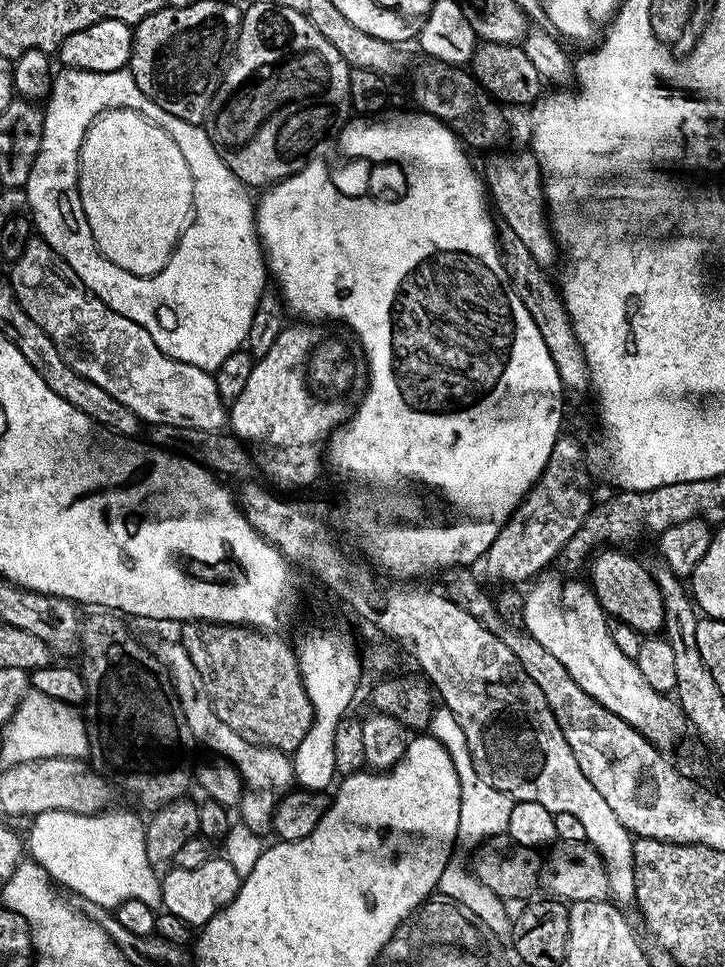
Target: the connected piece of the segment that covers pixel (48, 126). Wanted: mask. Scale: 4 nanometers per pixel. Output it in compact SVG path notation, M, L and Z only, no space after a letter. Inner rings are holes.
M64 68L55 73L51 100L52 105L43 109L42 146L34 158L34 166L30 166L30 178L23 186L35 235L45 240L68 263L69 270L93 296L106 302L110 310L122 314L122 318L138 322L138 326L148 331L156 345L165 349L170 358L209 370L222 366L222 362L226 362L230 354L241 351L242 345L247 341L250 318L254 318L258 298L266 287L266 261L260 239L256 237L254 196L248 185L239 183L236 177L229 173L226 162L220 159L220 151L208 136L207 127L182 122L182 118L166 114L166 110L162 110L158 102L146 98L146 94L138 90L138 82L134 82L131 71L91 72ZM111 108L134 110L147 120L154 121L163 132L171 134L174 142L184 151L184 157L188 159L192 171L194 219L181 234L166 266L153 276L135 276L133 272L124 272L122 266L114 266L114 262L107 260L98 250L94 234L86 222L86 214L82 210L82 198L78 190L80 147L93 120L101 112L108 112Z

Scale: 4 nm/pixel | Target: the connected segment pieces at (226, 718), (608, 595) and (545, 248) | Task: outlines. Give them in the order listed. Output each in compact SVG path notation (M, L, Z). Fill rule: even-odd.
M234 624L197 628L194 659L218 718L265 748L295 753L312 728L312 703L302 682L295 647L268 630Z
M600 550L591 557L590 587L611 619L626 622L626 626L641 634L659 633L665 627L664 603L655 575L651 571L647 572L634 557L627 556L624 552L627 551Z
M496 150L491 153L492 156L485 162L484 168L482 164L482 178L486 183L487 193L490 195L491 203L500 211L499 219L510 226L510 230L514 230L519 238L522 238L524 245L530 250L534 261L541 265L545 270L551 269L551 264L556 260L556 252L558 256L558 241L550 227L550 216L546 211L546 201L544 199L544 179L540 176L540 167L536 161L536 157L531 151L524 152L500 152L504 150Z

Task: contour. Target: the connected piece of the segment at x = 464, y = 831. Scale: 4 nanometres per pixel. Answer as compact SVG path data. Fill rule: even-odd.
M446 710L433 711L430 735L446 746L446 754L450 754L450 762L454 762L454 770L458 770L458 782L462 790L462 798L460 799L460 813L458 814L457 841L472 850L492 836L505 835L514 801L511 796L502 794L498 790L494 790L494 786L482 782L482 778L478 778L478 774L470 767L466 738L462 734L454 714L450 714Z

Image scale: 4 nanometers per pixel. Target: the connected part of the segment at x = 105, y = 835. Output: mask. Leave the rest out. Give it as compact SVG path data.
M106 810L102 813L96 813L94 815L80 815L74 814L70 811L43 811L42 814L33 817L31 821L30 832L27 836L26 834L26 846L31 856L37 864L42 866L46 870L47 874L51 879L61 887L66 886L70 891L82 896L82 900L85 903L90 903L94 905L100 905L103 908L109 910L117 909L121 904L128 900L138 900L143 902L143 904L148 905L153 910L159 909L161 907L161 884L160 876L155 867L149 862L148 855L146 854L146 844L145 844L145 821L141 820L134 814L130 812L112 812L113 810Z

